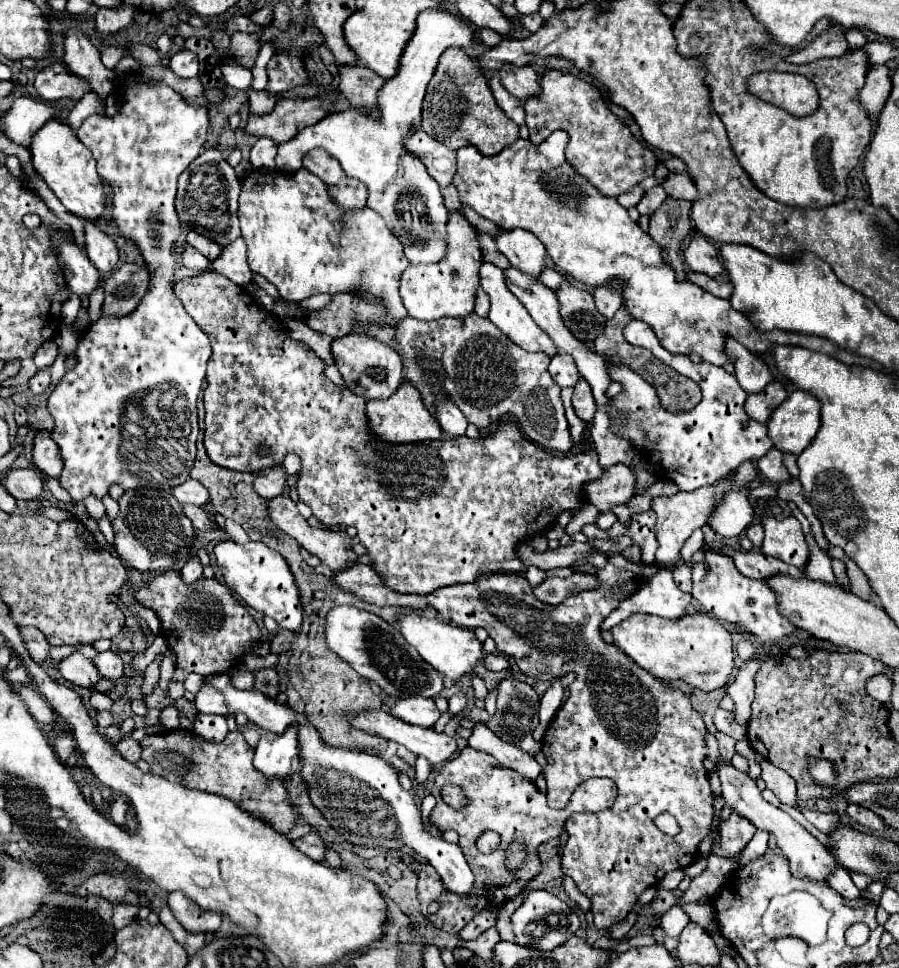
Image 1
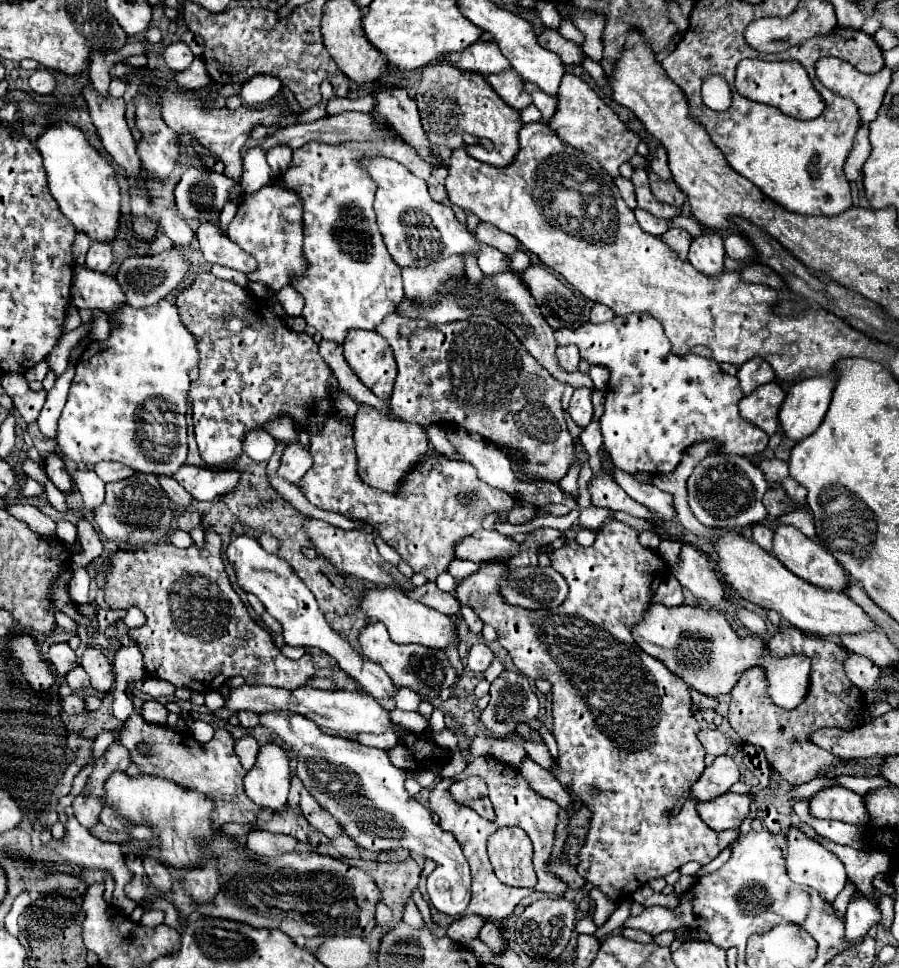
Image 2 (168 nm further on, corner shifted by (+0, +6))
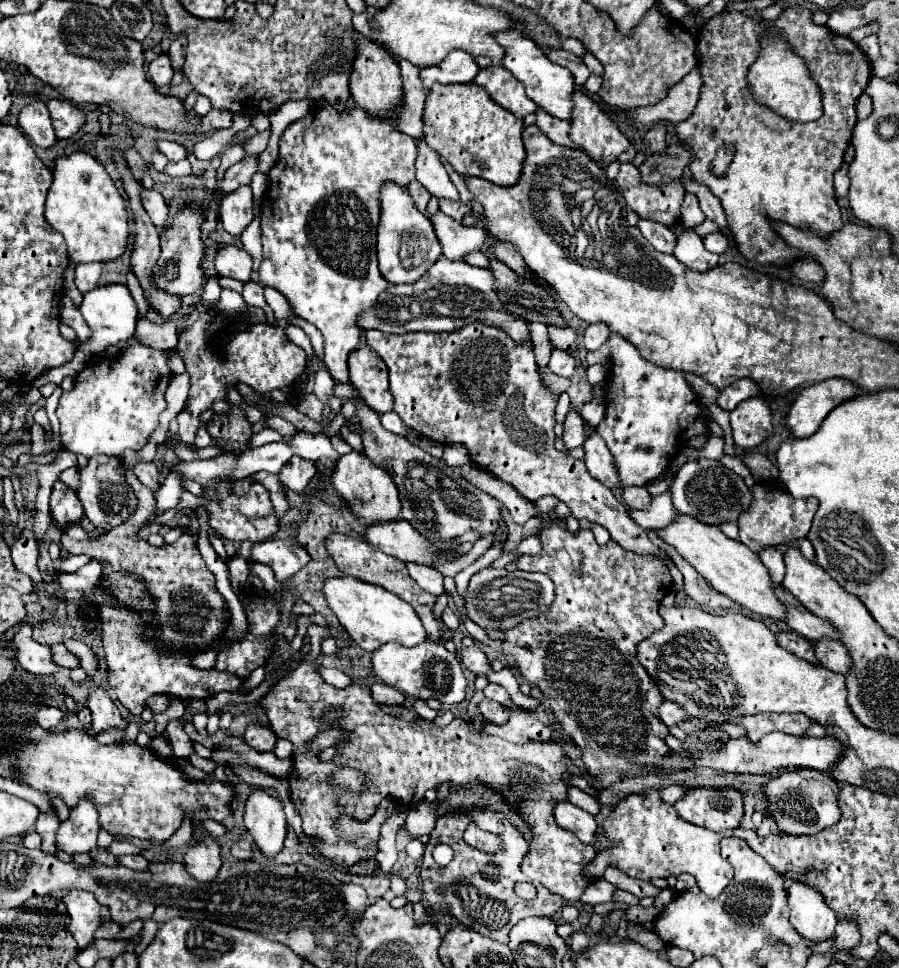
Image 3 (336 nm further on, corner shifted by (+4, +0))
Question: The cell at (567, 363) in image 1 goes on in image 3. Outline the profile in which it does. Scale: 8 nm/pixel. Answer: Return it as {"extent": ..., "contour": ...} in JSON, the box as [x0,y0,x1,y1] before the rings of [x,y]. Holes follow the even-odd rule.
{"extent":[548,350,576,378],"contour":[[[554,350],[552,356],[550,356],[550,364],[548,364],[548,368],[550,368],[554,374],[558,374],[558,376],[566,376],[566,378],[570,378],[570,376],[574,374],[576,360],[574,360],[568,352],[564,352],[564,350]]]}

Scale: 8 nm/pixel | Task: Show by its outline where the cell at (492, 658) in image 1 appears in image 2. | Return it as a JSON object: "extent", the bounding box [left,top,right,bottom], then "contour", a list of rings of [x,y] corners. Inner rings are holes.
{"extent":[468,644,493,672],"contour":[[[474,644],[468,652],[468,668],[474,672],[485,672],[493,657],[491,649],[486,644]]]}

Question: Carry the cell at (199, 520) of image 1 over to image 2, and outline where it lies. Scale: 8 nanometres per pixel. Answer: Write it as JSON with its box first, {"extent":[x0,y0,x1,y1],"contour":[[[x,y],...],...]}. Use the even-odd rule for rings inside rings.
{"extent":[158,476,194,508],"contour":[[[158,476],[158,480],[160,480],[162,488],[166,490],[166,494],[170,496],[170,500],[172,500],[178,508],[188,508],[188,506],[194,502],[192,494],[188,494],[174,478],[170,478],[170,476]]]}

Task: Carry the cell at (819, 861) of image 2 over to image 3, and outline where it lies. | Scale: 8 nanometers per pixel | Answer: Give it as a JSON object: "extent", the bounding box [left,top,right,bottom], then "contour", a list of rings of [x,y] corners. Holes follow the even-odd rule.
{"extent":[788,882,838,942],"contour":[[[792,882],[788,890],[788,906],[790,924],[800,936],[812,942],[824,942],[834,936],[834,928],[838,922],[836,914],[810,886]]]}

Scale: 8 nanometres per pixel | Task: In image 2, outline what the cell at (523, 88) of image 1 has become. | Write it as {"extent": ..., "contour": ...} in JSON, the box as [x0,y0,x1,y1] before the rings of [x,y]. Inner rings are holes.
{"extent":[524,82,556,120],"contour":[[[524,82],[524,90],[532,96],[532,102],[534,102],[534,106],[542,112],[542,118],[544,118],[544,120],[550,120],[554,108],[556,108],[556,98],[554,98],[554,96],[548,96],[548,94],[542,92],[536,84],[530,84],[530,82]]]}

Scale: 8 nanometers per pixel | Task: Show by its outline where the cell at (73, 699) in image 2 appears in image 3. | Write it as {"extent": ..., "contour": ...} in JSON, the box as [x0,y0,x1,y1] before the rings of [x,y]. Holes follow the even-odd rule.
{"extent":[34,706,64,730],"contour":[[[48,706],[48,708],[40,708],[40,710],[34,714],[34,718],[36,718],[36,724],[38,724],[38,726],[50,730],[50,728],[56,728],[56,726],[60,724],[60,720],[64,718],[64,712],[62,712],[60,708]]]}

